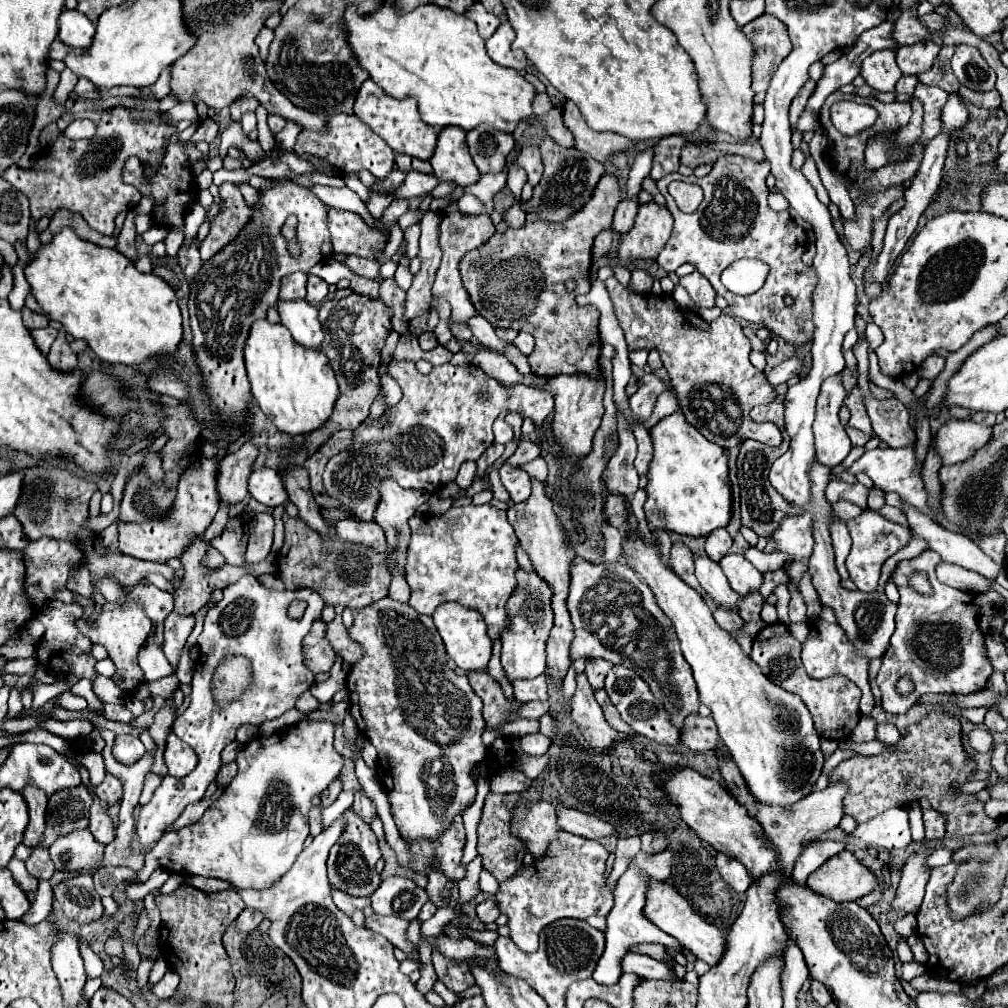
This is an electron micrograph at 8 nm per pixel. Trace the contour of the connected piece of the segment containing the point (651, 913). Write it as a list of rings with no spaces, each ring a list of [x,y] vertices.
[[[646,878],[646,904],[644,904],[644,916],[656,924],[662,932],[674,936],[686,950],[690,950],[696,958],[704,960],[706,964],[714,966],[724,952],[724,932],[718,930],[714,924],[702,920],[698,914],[694,914],[688,900],[678,894],[678,890],[670,882],[654,882]]]

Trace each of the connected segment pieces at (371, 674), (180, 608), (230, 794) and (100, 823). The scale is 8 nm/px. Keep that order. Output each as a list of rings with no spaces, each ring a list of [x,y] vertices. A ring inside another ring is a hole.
[[[382,598],[376,604],[370,604],[366,608],[360,608],[358,612],[354,612],[354,626],[348,630],[352,640],[360,642],[364,646],[364,658],[356,664],[352,664],[348,676],[346,676],[346,688],[348,688],[348,698],[350,698],[350,712],[358,722],[358,730],[368,738],[368,742],[378,750],[378,778],[380,782],[386,786],[388,792],[388,800],[392,804],[392,816],[394,822],[402,834],[404,840],[436,840],[448,826],[450,820],[454,820],[454,816],[464,814],[466,808],[470,808],[470,804],[476,798],[476,780],[472,774],[474,764],[478,764],[480,760],[486,758],[486,746],[480,746],[480,736],[486,730],[486,722],[482,720],[482,700],[480,696],[474,696],[474,690],[470,688],[468,676],[458,676],[454,670],[448,668],[448,654],[444,650],[442,638],[436,632],[436,626],[432,622],[430,616],[422,616],[418,612],[414,612],[414,608],[410,608],[410,604],[402,604],[396,602],[392,598]],[[434,760],[442,760],[444,762],[444,778],[426,778],[426,768],[434,762]]]
[[[196,536],[190,544],[190,548],[186,548],[186,552],[182,552],[182,556],[178,556],[178,560],[182,562],[182,568],[184,568],[184,578],[180,582],[180,586],[176,588],[174,592],[174,610],[180,612],[180,614],[196,614],[208,600],[210,600],[210,594],[214,588],[226,588],[228,584],[234,584],[238,578],[242,578],[244,574],[254,574],[254,576],[260,576],[264,572],[276,572],[276,560],[274,556],[270,554],[270,558],[266,558],[264,562],[260,564],[252,564],[245,562],[244,568],[238,568],[230,564],[224,564],[220,568],[208,568],[202,564],[202,558],[206,556],[210,548],[210,542],[206,542],[202,536]]]
[[[302,720],[274,734],[256,736],[238,752],[236,764],[238,774],[224,788],[222,796],[204,812],[204,816],[196,824],[164,834],[160,842],[146,854],[146,864],[142,870],[136,872],[136,878],[122,880],[120,884],[116,884],[112,892],[114,900],[120,900],[130,884],[146,882],[158,866],[184,876],[198,874],[206,878],[224,878],[226,882],[232,882],[238,888],[256,890],[270,888],[292,868],[308,836],[308,812],[312,808],[312,798],[320,796],[344,766],[344,758],[334,748],[334,724],[324,720]]]
[[[94,796],[92,808],[90,808],[90,832],[94,838],[102,844],[108,844],[114,840],[114,824],[112,818],[108,816],[108,810],[102,806],[102,802]]]

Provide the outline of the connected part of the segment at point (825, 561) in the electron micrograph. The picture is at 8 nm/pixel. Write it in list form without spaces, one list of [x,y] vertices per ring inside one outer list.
[[[814,464],[812,470],[810,470],[810,476],[812,476],[812,496],[814,496],[814,504],[818,508],[818,514],[816,514],[816,520],[814,520],[814,552],[812,552],[812,558],[810,558],[810,564],[808,564],[808,572],[812,576],[812,584],[820,596],[820,602],[824,606],[830,606],[836,614],[836,620],[838,624],[844,628],[844,632],[848,634],[850,642],[856,646],[856,652],[860,656],[866,656],[870,660],[882,656],[886,650],[888,650],[888,642],[890,642],[890,636],[894,632],[894,616],[896,616],[896,604],[892,604],[886,594],[880,594],[880,592],[870,592],[870,594],[864,594],[859,590],[846,590],[842,588],[840,584],[840,576],[836,572],[836,564],[834,564],[834,550],[832,550],[832,540],[830,540],[830,534],[828,534],[828,526],[826,526],[826,514],[828,514],[828,502],[824,498],[824,488],[828,486],[830,478],[830,468],[826,468],[824,464]]]

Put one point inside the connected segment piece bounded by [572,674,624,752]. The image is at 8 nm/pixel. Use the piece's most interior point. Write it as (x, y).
(587, 714)

